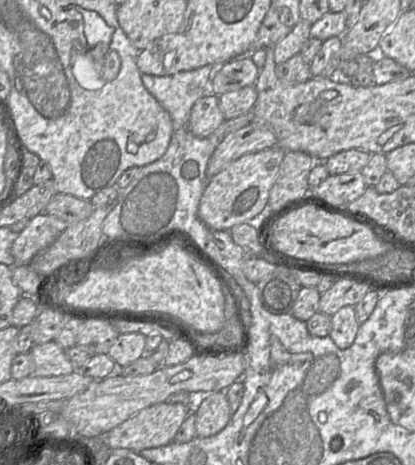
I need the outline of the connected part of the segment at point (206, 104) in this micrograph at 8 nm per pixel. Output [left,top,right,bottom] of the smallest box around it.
[188,93,224,138]

